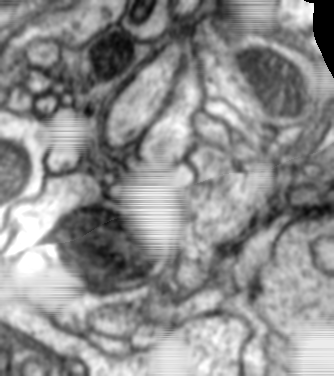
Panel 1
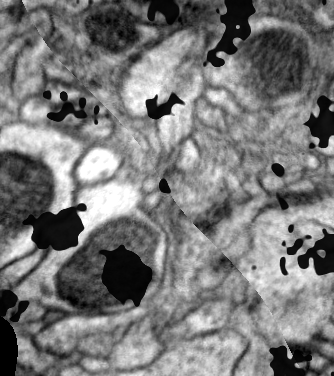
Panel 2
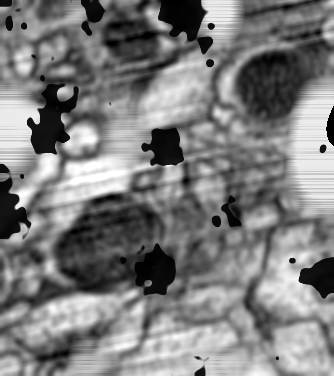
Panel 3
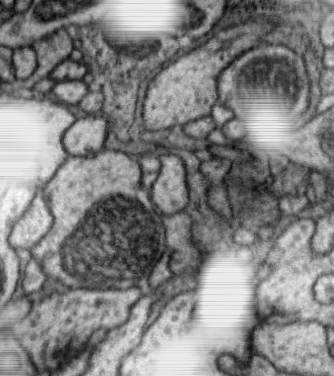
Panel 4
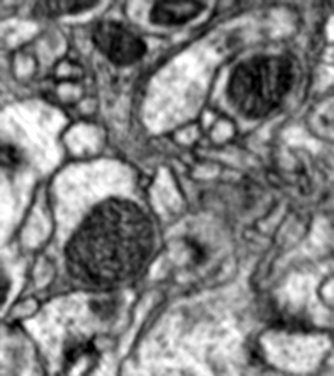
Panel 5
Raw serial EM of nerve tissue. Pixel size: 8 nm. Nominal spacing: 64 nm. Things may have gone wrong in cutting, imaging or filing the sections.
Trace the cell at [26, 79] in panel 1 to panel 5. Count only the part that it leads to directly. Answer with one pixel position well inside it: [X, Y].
[66, 69]

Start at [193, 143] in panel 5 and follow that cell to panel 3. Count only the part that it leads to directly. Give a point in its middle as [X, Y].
[204, 129]

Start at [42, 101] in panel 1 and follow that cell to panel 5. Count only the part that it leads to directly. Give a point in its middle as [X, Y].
[71, 92]

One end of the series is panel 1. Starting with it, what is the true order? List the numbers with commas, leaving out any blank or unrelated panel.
1, 2, 3, 4, 5

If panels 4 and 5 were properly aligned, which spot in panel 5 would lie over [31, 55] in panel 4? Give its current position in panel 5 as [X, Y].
[31, 53]

